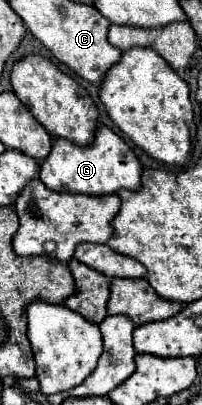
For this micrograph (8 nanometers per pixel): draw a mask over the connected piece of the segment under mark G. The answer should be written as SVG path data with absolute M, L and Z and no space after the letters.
M97 125L97 133L91 145L79 147L65 139L53 139L51 153L39 165L39 179L55 191L85 193L85 195L111 195L119 189L141 187L141 163L133 149L109 127Z

